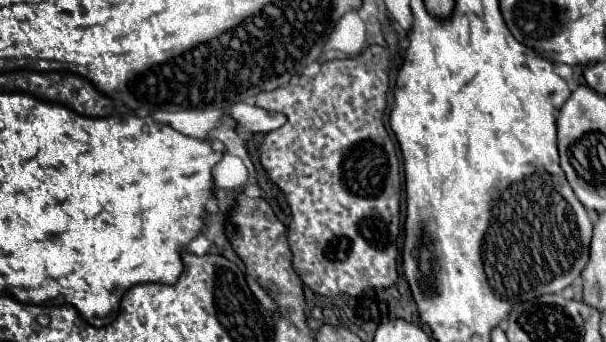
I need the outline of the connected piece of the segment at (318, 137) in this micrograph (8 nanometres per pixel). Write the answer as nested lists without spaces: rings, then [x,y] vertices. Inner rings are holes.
[[[374,44],[368,46],[362,54],[356,58],[346,60],[330,60],[320,66],[320,72],[316,76],[300,76],[296,84],[282,86],[272,92],[264,92],[256,96],[256,106],[270,110],[270,112],[282,112],[286,116],[286,124],[278,130],[272,130],[264,136],[260,144],[260,164],[272,178],[272,182],[278,184],[278,188],[284,192],[290,208],[292,208],[292,222],[288,226],[288,244],[294,254],[294,270],[302,278],[302,282],[316,294],[322,296],[360,296],[360,292],[368,288],[390,288],[396,278],[396,264],[398,264],[398,236],[400,236],[400,170],[398,170],[398,158],[394,150],[394,142],[390,140],[382,116],[386,110],[386,92],[388,92],[390,80],[388,80],[388,54],[382,46]]]

